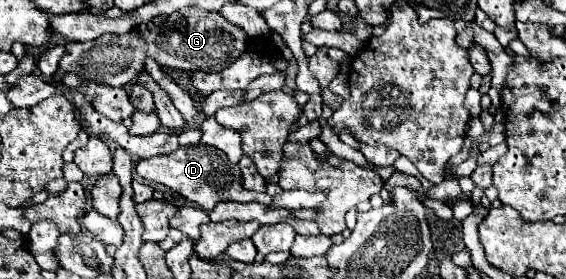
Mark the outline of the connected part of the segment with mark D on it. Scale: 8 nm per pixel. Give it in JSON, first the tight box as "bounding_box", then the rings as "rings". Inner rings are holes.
{"bounding_box":[136,145,272,211],"rings":[[[206,145],[180,147],[178,151],[174,151],[174,155],[158,155],[154,159],[138,161],[136,171],[140,177],[162,183],[170,191],[180,193],[182,197],[198,203],[206,211],[210,211],[210,207],[214,207],[214,203],[220,203],[222,199],[234,199],[242,203],[258,201],[262,205],[272,203],[272,197],[268,193],[246,191],[242,187],[240,167],[236,163],[230,163],[230,159],[226,159],[226,155],[222,155],[222,151],[218,151],[216,147],[206,147]]]}

